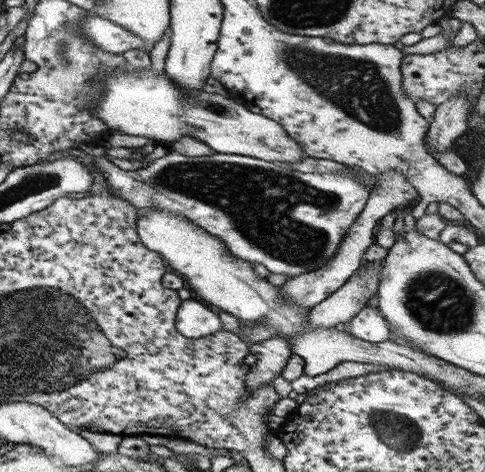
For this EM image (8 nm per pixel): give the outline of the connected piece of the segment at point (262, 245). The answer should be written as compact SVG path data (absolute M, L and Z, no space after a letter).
M168 153L148 163L142 170L120 170L106 159L106 154L94 156L94 167L102 173L109 194L125 200L136 211L153 208L168 214L179 214L192 224L217 236L236 257L250 263L260 263L272 274L285 274L287 278L318 270L337 254L341 240L356 220L367 201L368 192L360 179L352 173L346 175L304 174L286 169L279 162L266 162L238 154L212 153L190 157Z

